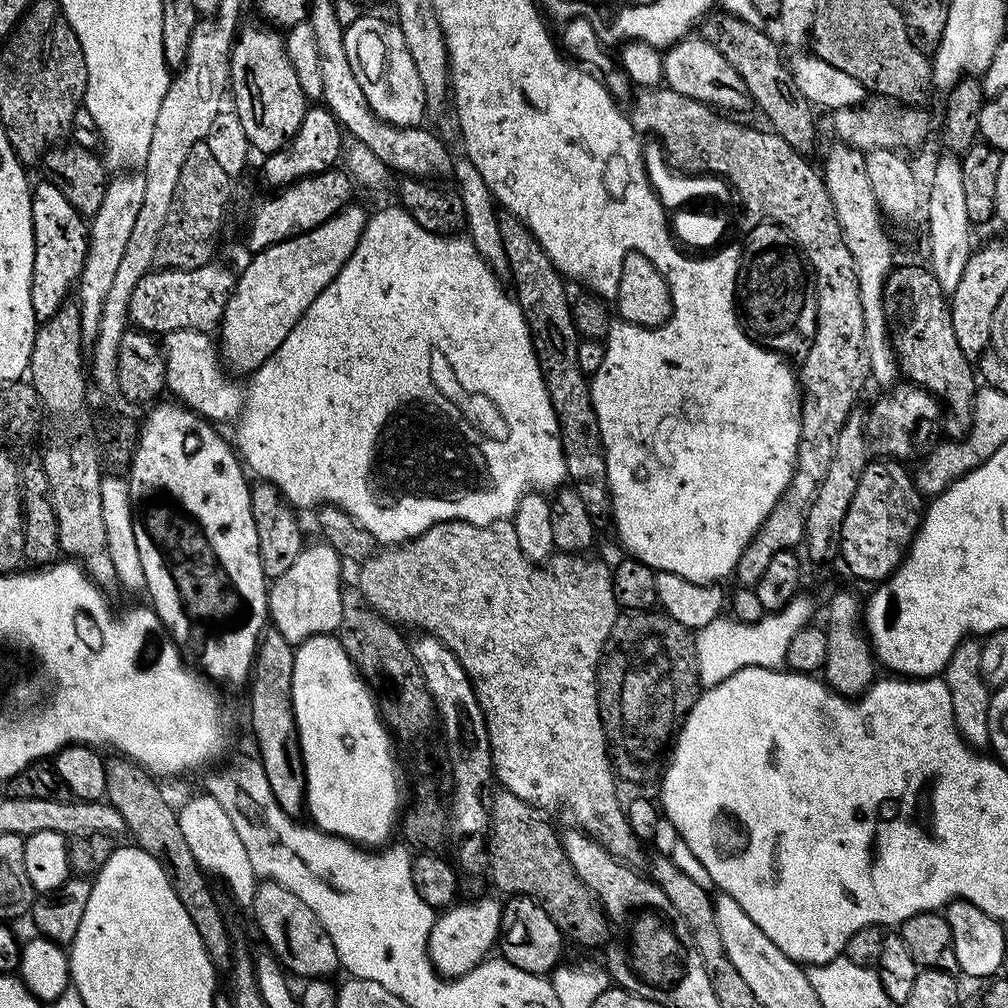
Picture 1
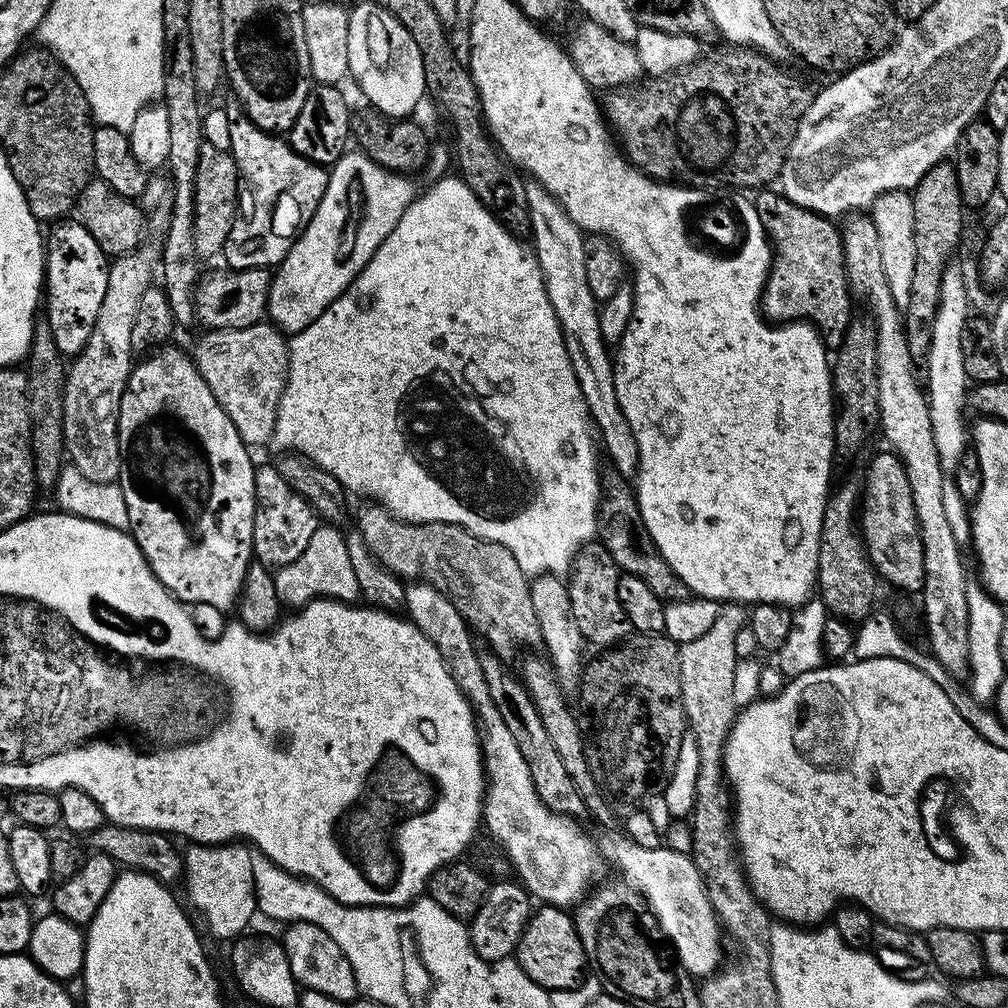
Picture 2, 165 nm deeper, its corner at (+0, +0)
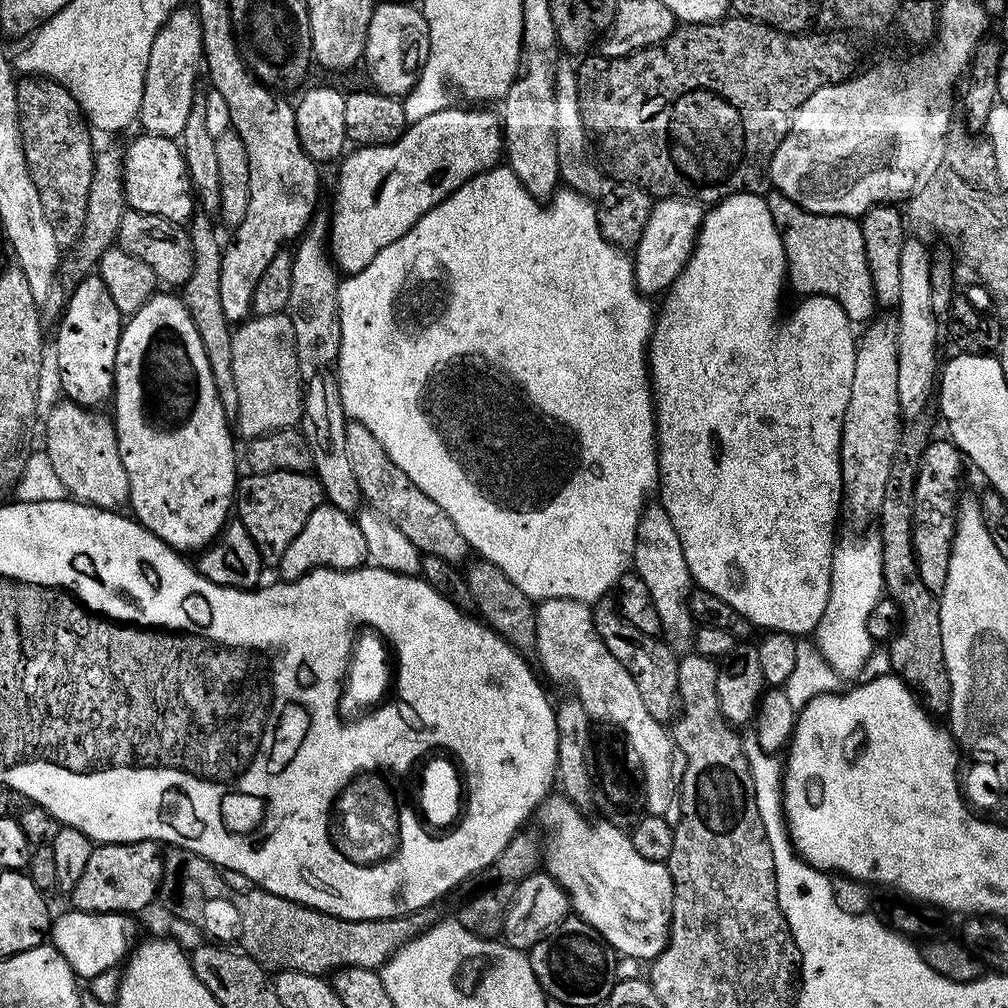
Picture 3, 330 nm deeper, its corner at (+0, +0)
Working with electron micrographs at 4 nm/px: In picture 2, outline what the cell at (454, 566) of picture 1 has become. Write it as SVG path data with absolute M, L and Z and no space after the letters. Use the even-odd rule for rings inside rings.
M375 502L365 503L365 508L357 514L358 530L374 558L384 568L389 568L396 576L408 582L423 582L445 592L469 628L477 637L485 640L487 647L501 658L515 650L516 644L541 643L540 627L534 614L534 602L530 602L530 580L518 566L514 554L506 546L483 540L470 534L459 524L412 524L409 520L398 520L390 512L385 512Z

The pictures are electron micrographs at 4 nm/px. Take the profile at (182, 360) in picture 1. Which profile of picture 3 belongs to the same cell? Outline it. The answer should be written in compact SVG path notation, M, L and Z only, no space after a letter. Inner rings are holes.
M287 314L253 315L243 321L232 333L232 365L234 387L238 390L238 414L234 424L238 432L240 427L244 438L264 436L279 428L299 425L302 419L302 389L294 326L290 326Z

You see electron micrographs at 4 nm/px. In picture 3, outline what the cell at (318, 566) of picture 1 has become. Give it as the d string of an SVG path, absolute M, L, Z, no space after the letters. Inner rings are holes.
M325 502L317 506L310 518L306 518L306 526L302 526L298 538L294 538L290 546L286 546L286 554L282 554L282 562L278 565L279 579L297 580L315 568L359 568L367 560L366 538L362 538L362 530L355 519L349 513Z

